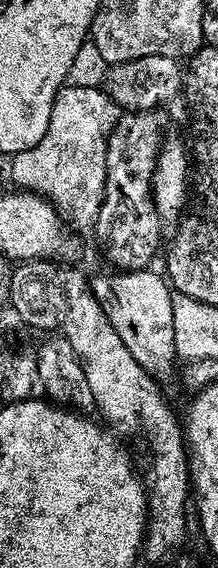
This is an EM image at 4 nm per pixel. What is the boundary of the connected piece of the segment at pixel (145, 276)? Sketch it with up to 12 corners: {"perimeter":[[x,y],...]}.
{"perimeter":[[106,271],[91,292],[149,375],[175,368],[170,283]]}

